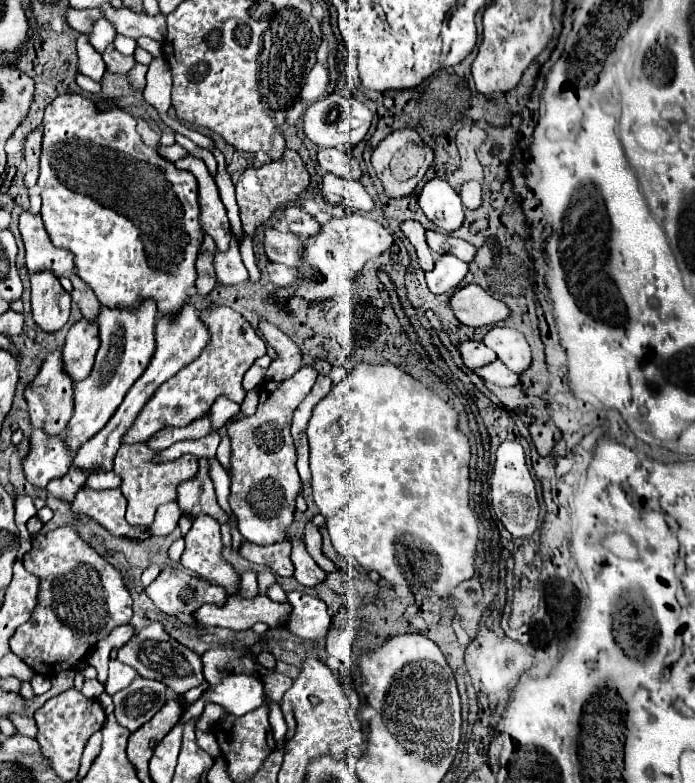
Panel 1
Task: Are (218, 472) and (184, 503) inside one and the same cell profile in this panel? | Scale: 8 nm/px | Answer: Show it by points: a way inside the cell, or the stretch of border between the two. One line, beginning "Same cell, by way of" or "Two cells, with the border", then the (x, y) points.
Two cells, with the border (210, 459), (211, 480), (213, 480), (219, 506), (223, 509), (223, 512), (226, 514), (227, 518)

